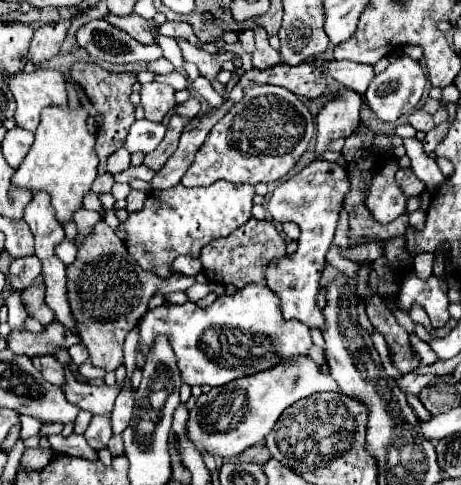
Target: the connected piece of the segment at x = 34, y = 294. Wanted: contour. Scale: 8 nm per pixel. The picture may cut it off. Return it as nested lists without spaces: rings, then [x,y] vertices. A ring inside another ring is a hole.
[[[38,275],[36,283],[32,287],[28,287],[28,291],[22,293],[22,303],[26,305],[30,317],[38,319],[42,325],[48,325],[50,321],[54,321],[54,313],[44,301],[44,289],[46,289],[44,279],[42,279],[42,275]]]

